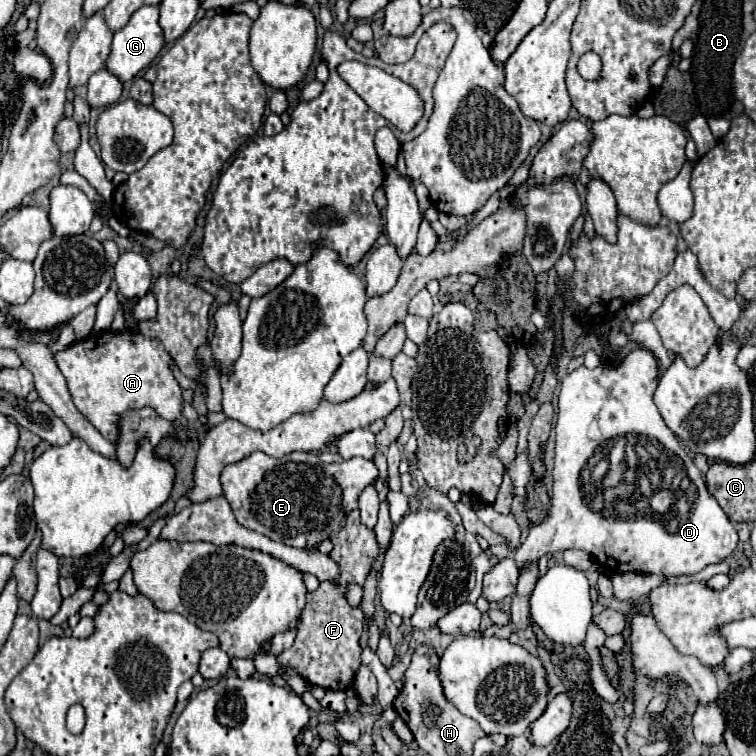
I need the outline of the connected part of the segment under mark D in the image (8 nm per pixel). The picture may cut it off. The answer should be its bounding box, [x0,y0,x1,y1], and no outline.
[514,348,738,576]

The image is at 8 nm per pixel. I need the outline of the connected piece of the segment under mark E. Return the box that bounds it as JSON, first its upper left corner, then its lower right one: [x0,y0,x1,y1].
[220,452,378,548]

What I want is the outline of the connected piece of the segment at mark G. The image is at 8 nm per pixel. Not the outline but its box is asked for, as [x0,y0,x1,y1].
[106,6,164,82]

